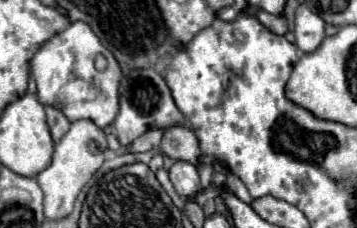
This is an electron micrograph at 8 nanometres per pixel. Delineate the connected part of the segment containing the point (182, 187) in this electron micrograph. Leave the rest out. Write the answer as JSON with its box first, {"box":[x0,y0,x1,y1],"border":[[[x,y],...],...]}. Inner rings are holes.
{"box":[170,162,200,198],"border":[[[174,162],[174,166],[170,168],[170,180],[176,188],[176,192],[182,198],[192,198],[196,196],[198,188],[200,188],[200,178],[198,178],[198,168],[190,162]]]}

